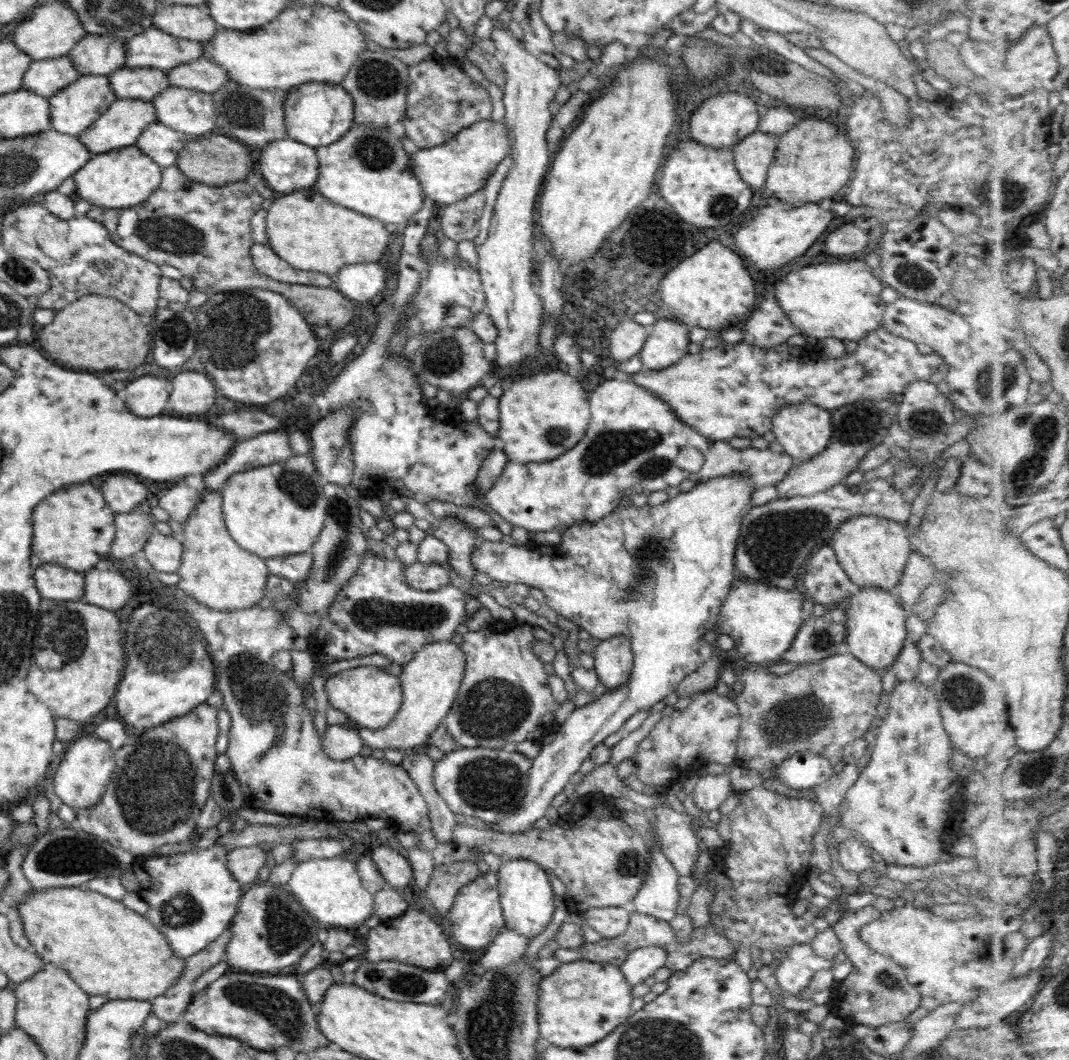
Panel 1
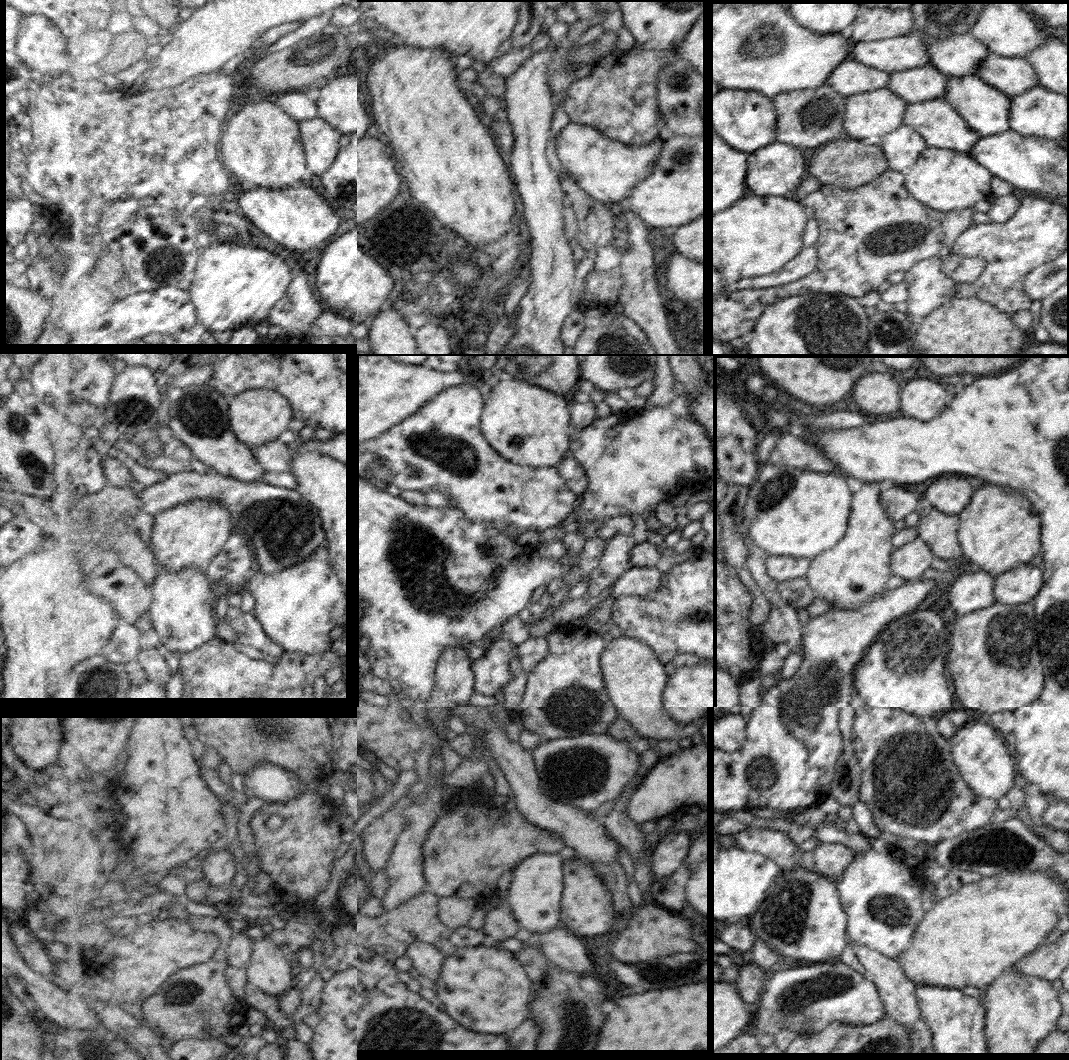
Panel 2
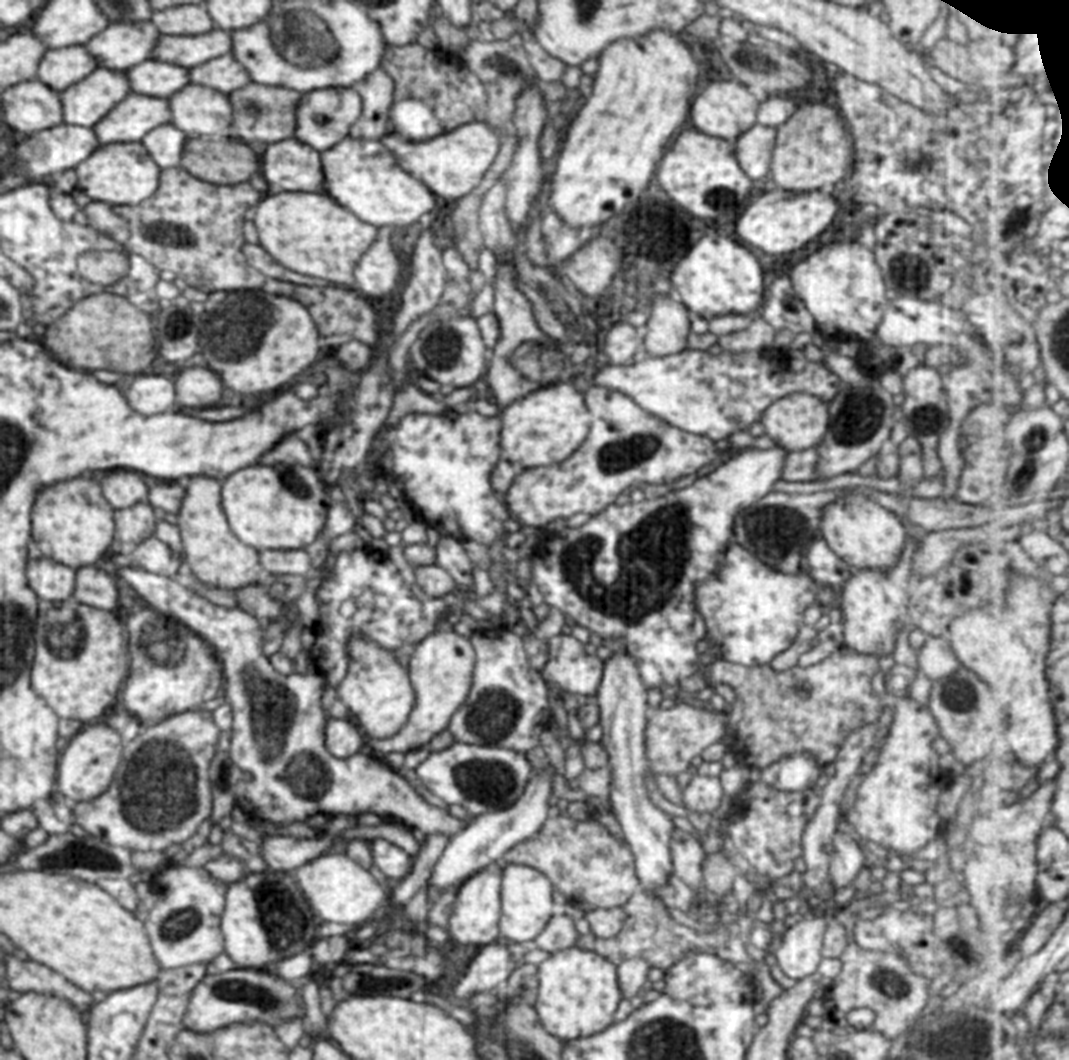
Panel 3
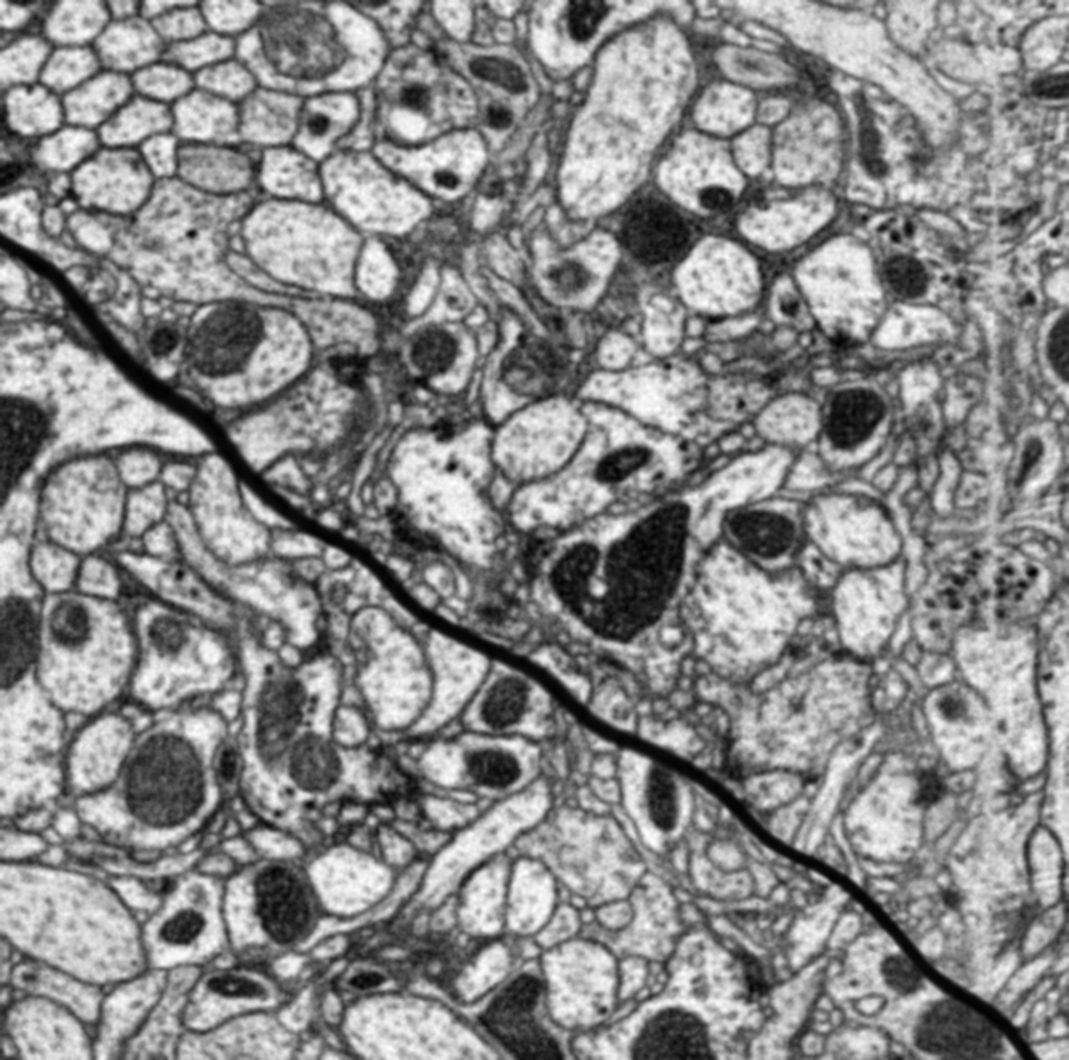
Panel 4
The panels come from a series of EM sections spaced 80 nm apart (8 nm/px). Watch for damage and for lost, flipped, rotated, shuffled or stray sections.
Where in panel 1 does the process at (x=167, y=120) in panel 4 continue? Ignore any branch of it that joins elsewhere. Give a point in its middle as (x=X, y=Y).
(x=120, y=126)

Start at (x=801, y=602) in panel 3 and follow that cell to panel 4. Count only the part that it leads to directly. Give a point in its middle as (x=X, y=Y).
(x=742, y=621)

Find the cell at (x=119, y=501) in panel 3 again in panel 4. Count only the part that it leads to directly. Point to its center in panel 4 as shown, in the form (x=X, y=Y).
(x=138, y=468)

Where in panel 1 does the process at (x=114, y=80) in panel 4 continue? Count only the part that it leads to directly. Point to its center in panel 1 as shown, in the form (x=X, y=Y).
(x=74, y=109)

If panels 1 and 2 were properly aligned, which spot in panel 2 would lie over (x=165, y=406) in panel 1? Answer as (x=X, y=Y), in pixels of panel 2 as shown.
(x=907, y=410)

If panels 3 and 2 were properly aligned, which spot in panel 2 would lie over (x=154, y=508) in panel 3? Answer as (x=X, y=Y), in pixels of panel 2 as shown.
(x=918, y=512)

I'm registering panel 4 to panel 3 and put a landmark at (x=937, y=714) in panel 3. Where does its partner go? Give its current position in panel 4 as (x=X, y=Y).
(x=931, y=721)

